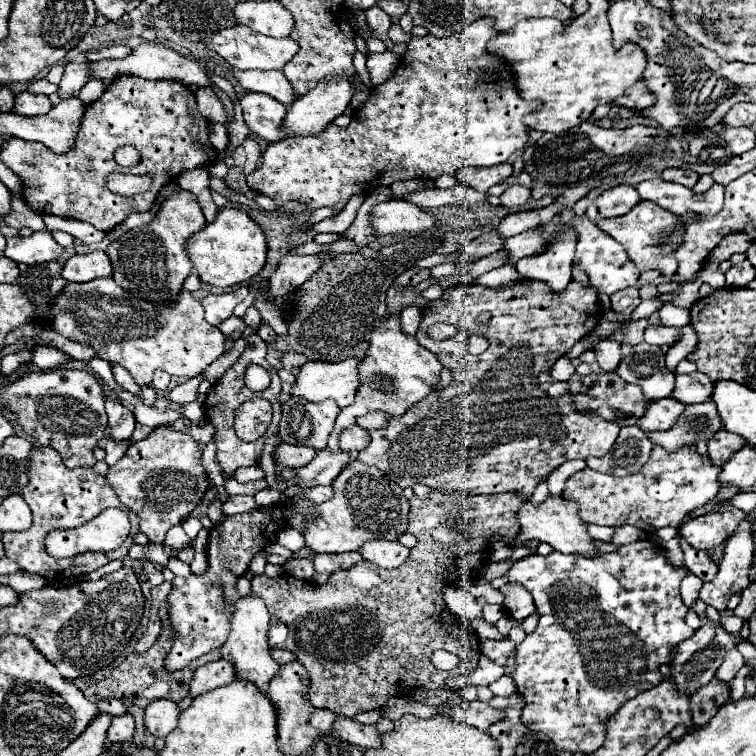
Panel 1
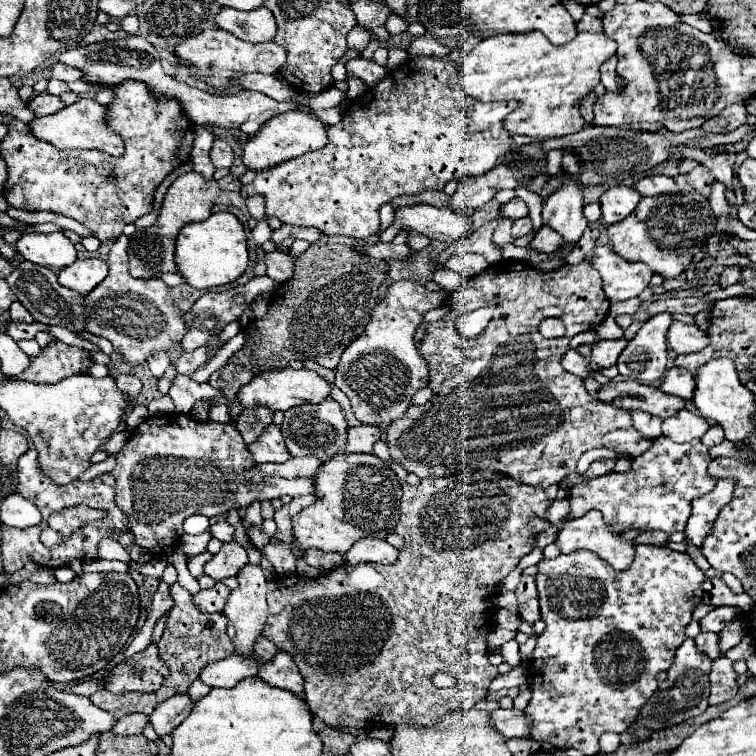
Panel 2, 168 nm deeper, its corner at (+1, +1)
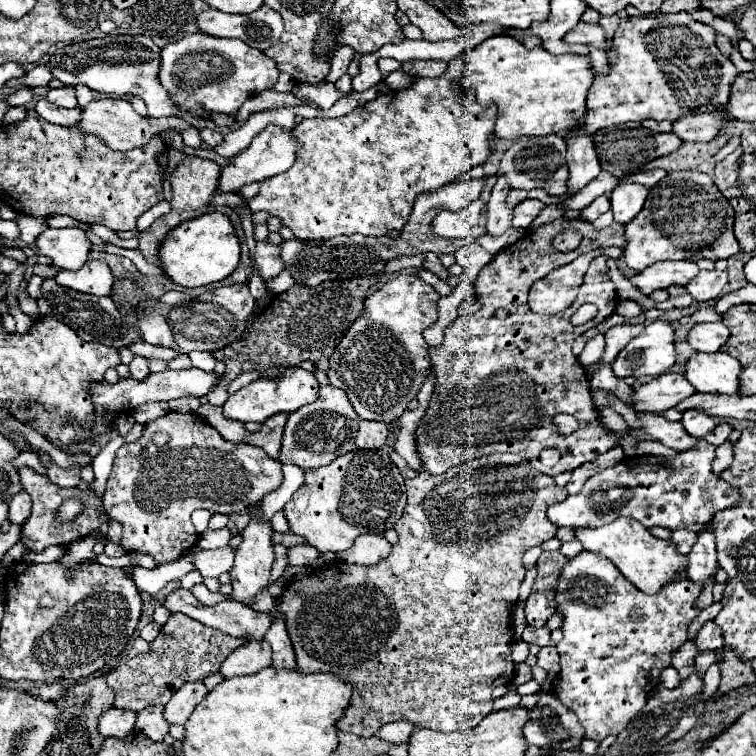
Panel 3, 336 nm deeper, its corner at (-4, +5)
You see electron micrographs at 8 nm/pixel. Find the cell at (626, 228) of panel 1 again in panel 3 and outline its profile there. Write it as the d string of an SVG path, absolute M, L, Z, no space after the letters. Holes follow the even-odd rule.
M674 171L650 189L644 209L624 225L624 261L630 269L644 271L644 267L666 259L730 259L742 253L732 225L732 205L720 195L710 175L700 171Z

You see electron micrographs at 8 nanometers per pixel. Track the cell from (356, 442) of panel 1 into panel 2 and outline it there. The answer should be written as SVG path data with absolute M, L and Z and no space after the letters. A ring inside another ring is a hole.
M359 425L359 427L349 427L347 435L347 453L373 453L373 445L381 439L379 427L369 427L369 425Z

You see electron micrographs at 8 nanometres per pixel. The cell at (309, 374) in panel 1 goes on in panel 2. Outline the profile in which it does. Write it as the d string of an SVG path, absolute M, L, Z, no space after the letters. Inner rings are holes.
M285 367L285 369L261 371L259 375L255 375L251 379L251 383L247 383L247 385L243 385L239 389L237 399L243 405L243 409L265 405L265 407L269 407L275 413L275 411L287 411L287 409L297 407L297 405L303 405L303 403L315 403L317 405L329 393L331 393L331 385L323 377L319 377L315 371L309 371L309 369L295 371L291 367Z

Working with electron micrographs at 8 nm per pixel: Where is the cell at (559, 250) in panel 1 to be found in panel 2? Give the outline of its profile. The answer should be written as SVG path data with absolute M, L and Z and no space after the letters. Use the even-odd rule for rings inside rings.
M569 179L549 195L543 207L543 223L561 233L565 243L581 239L587 227L587 219L583 217L581 183Z

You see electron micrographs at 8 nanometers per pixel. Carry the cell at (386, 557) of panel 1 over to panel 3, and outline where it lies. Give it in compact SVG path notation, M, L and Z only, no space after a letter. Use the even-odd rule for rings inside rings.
M360 535L356 543L336 553L336 557L344 563L358 563L358 565L374 565L380 563L384 557L388 557L392 551L392 545L382 535Z

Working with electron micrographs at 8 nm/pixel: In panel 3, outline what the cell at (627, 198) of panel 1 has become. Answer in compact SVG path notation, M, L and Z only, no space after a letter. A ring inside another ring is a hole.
M620 183L612 193L610 193L610 203L612 203L612 213L614 213L614 221L616 223L628 223L632 221L644 201L646 201L648 189L644 185L638 183Z

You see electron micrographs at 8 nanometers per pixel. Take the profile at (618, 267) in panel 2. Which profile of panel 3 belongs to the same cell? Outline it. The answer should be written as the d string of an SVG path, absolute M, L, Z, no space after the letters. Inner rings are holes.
M658 261L634 277L628 277L628 281L644 295L650 295L656 289L666 289L670 285L686 285L698 271L694 261Z

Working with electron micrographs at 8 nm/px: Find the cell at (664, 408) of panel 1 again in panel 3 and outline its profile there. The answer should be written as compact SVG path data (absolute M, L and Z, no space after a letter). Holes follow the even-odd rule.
M696 409L682 413L682 425L692 437L706 437L716 427L710 415L706 415L704 411L696 411Z

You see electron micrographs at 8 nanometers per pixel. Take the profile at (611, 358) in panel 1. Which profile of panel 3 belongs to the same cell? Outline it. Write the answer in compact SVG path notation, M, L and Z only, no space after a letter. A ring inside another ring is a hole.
M618 325L618 327L612 327L608 333L606 333L606 349L602 353L602 359L598 363L592 363L592 365L586 365L586 373L588 375L594 375L598 371L598 367L602 365L612 365L616 355L632 341L632 337L636 337L640 331L644 329L644 325Z

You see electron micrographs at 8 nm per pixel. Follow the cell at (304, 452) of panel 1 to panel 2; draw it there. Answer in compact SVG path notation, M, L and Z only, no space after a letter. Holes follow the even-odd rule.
M271 423L267 429L263 429L263 435L259 435L253 445L249 445L249 451L251 449L257 463L285 463L291 459L277 423Z

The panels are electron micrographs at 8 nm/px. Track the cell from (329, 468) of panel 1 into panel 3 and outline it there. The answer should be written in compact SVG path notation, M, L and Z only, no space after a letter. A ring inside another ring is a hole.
M170 411L156 421L146 423L144 433L134 443L124 443L114 459L112 473L106 483L106 493L102 497L104 509L110 519L118 521L124 529L122 547L128 553L148 553L156 563L172 561L182 553L190 551L199 534L196 533L190 515L196 509L208 509L210 513L248 513L248 507L260 503L266 493L278 489L282 483L280 461L268 457L260 447L250 443L226 441L212 425L200 419L196 413L176 413ZM166 433L168 443L164 447L154 445L154 435Z

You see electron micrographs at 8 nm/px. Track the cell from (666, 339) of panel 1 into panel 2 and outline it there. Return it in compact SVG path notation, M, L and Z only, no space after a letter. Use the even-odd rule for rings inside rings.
M673 321L667 333L667 343L677 355L681 355L681 353L697 353L705 349L709 339L707 339L707 333L701 331L697 325Z

